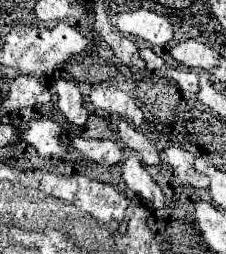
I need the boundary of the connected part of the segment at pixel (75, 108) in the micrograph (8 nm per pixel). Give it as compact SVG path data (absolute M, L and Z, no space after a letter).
M58 79L58 81L54 81L54 91L58 95L58 107L64 113L64 117L68 119L68 123L84 125L88 119L88 111L84 107L80 89L70 81Z

